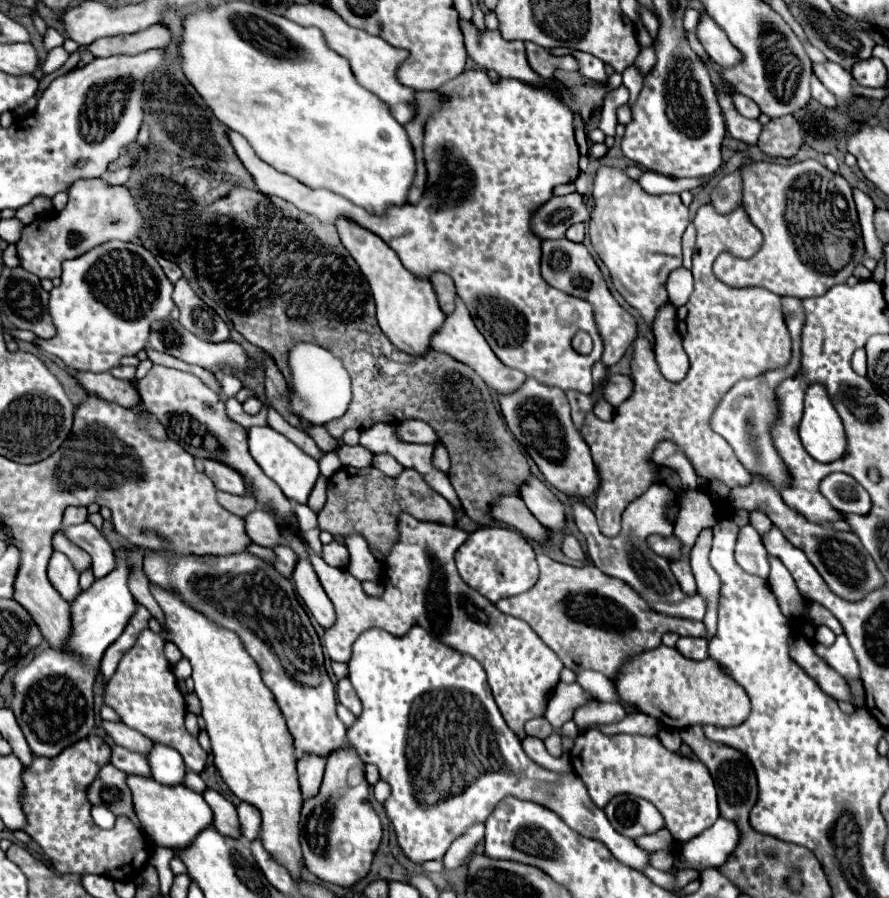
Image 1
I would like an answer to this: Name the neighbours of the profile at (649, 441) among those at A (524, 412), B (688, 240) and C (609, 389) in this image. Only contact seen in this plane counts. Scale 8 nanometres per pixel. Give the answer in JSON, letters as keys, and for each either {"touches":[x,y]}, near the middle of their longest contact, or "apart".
{"A":{"touches":[591,460]},"B":{"touches":[694,244]},"C":{"touches":[630,394]}}

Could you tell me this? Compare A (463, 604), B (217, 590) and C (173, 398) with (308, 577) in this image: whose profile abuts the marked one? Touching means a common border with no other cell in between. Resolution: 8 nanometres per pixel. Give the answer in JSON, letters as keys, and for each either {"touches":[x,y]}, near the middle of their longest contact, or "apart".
{"A":{"touches":[323,590]},"B":{"touches":[294,587]},"C":{"touches":[296,536]}}

